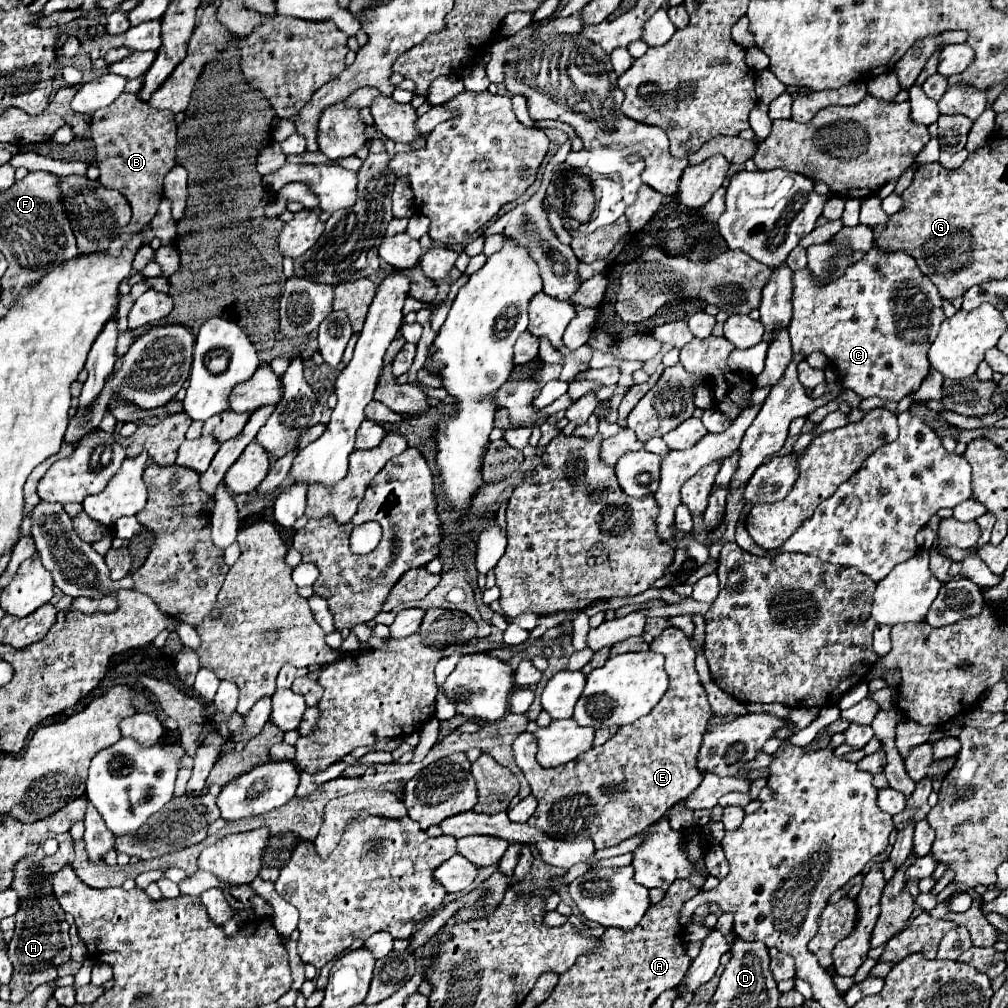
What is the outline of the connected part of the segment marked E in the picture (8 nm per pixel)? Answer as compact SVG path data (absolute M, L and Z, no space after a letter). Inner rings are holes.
M665 629L661 637L651 643L651 651L665 655L665 671L669 675L669 689L661 703L653 707L645 719L637 719L629 727L621 727L619 733L601 747L583 753L575 761L563 765L563 769L545 769L535 761L535 739L531 733L517 735L513 743L515 761L531 785L531 793L537 799L537 811L527 821L533 827L543 829L547 835L559 841L591 839L597 849L619 845L621 841L633 837L635 833L647 829L657 819L665 815L675 803L687 799L703 781L703 773L695 767L697 751L701 747L701 737L713 715L707 693L695 671L695 651L681 629Z

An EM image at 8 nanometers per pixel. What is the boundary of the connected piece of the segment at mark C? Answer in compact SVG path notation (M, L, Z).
M873 247L837 281L817 285L811 273L803 269L793 273L793 283L793 319L789 323L793 353L803 353L805 357L813 351L825 353L837 369L839 383L855 391L861 399L877 395L883 399L901 401L905 395L919 389L923 379L929 375L931 363L927 359L927 351L945 321L945 313L937 287L927 275L921 273L911 255Z

